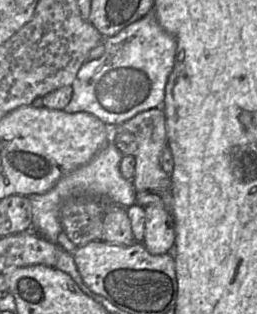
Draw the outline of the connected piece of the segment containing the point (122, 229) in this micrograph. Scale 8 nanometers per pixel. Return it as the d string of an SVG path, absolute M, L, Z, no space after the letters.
M111 204L108 207L103 219L101 240L120 245L128 245L135 241L125 207L118 204Z

